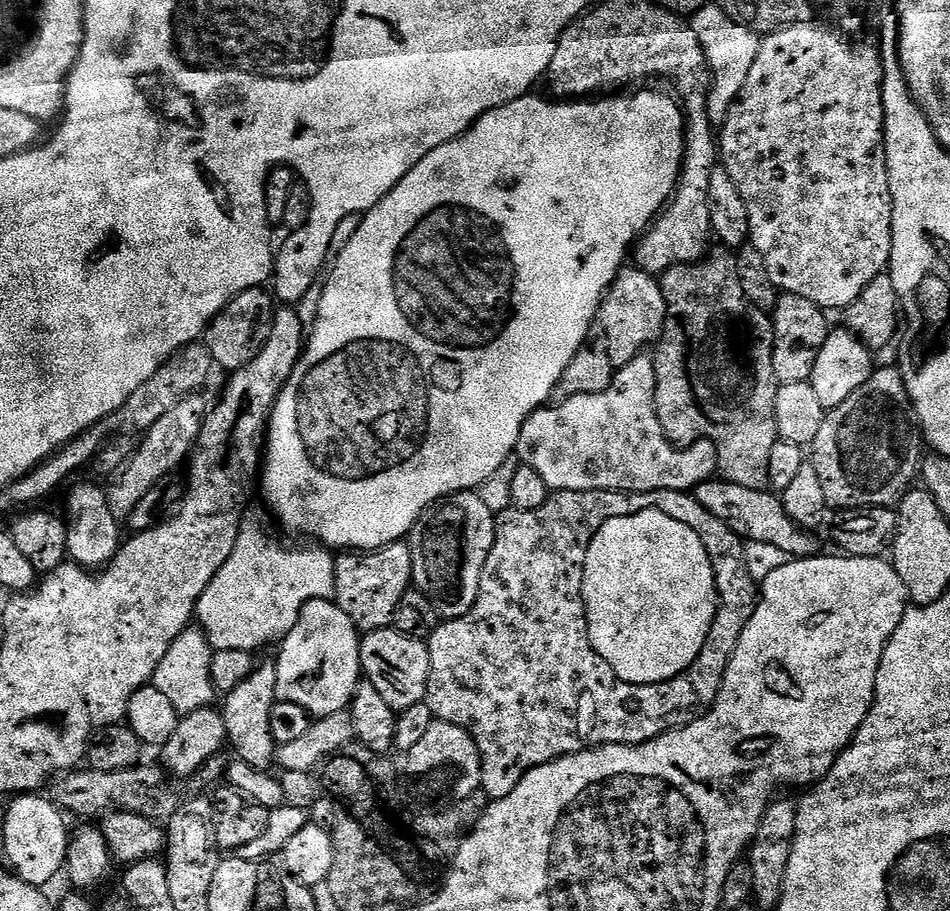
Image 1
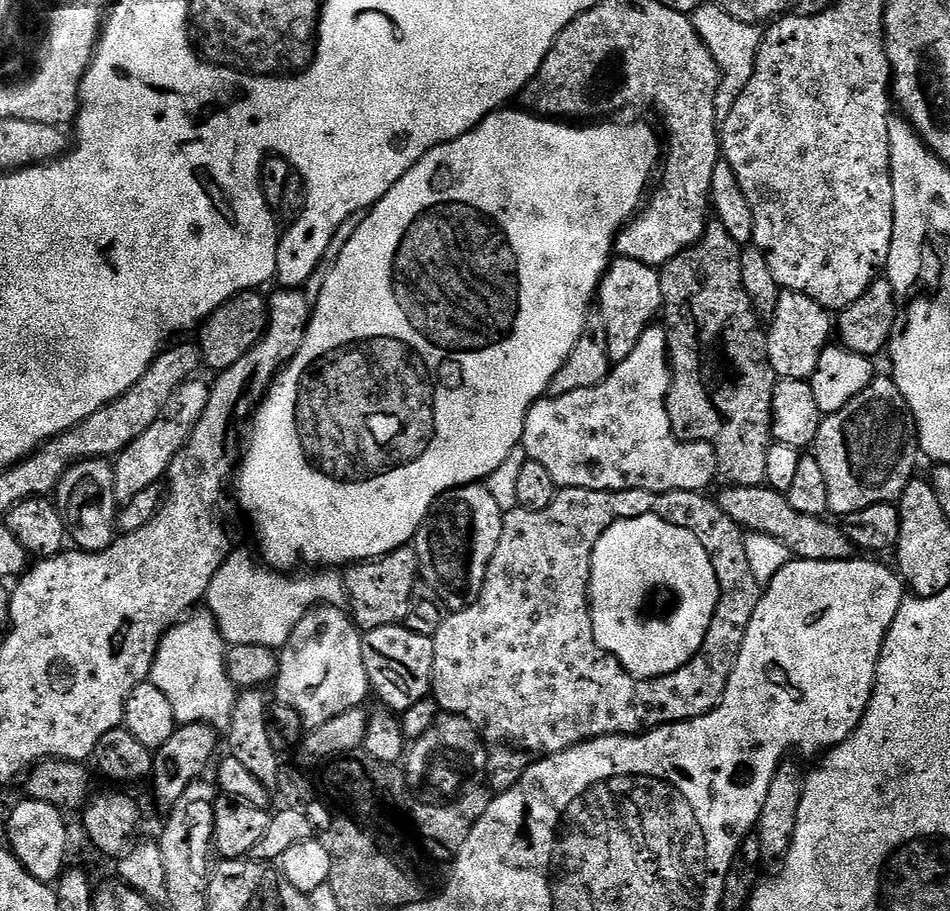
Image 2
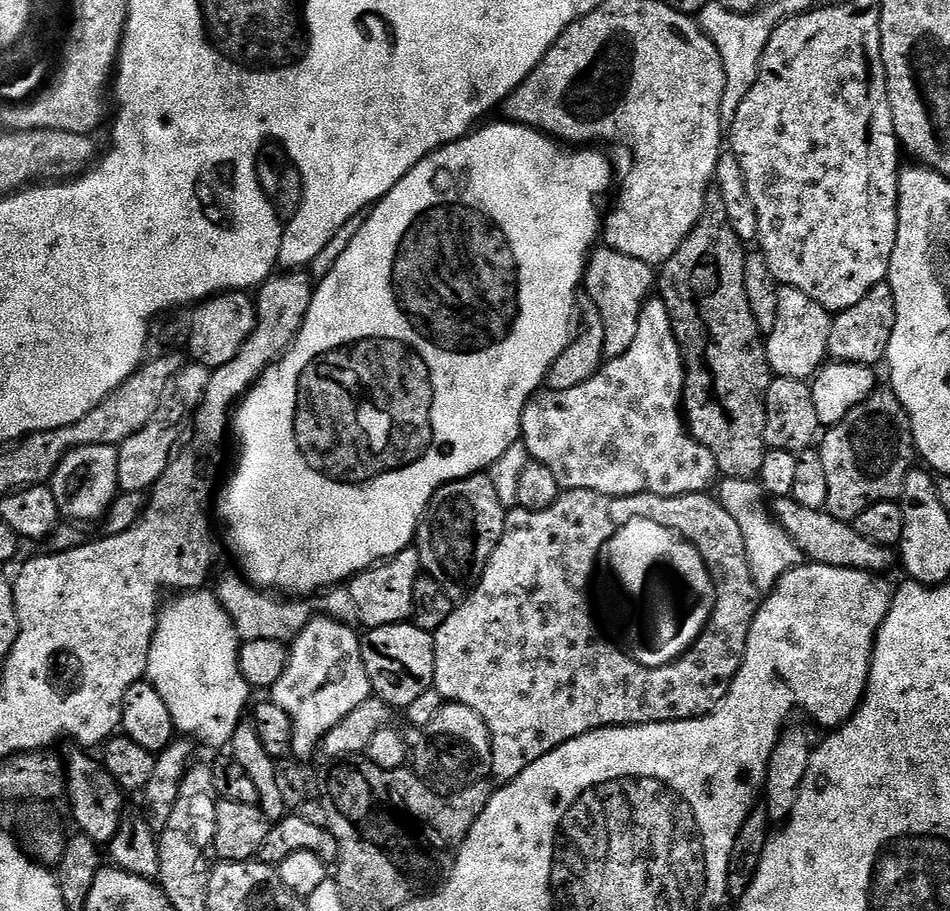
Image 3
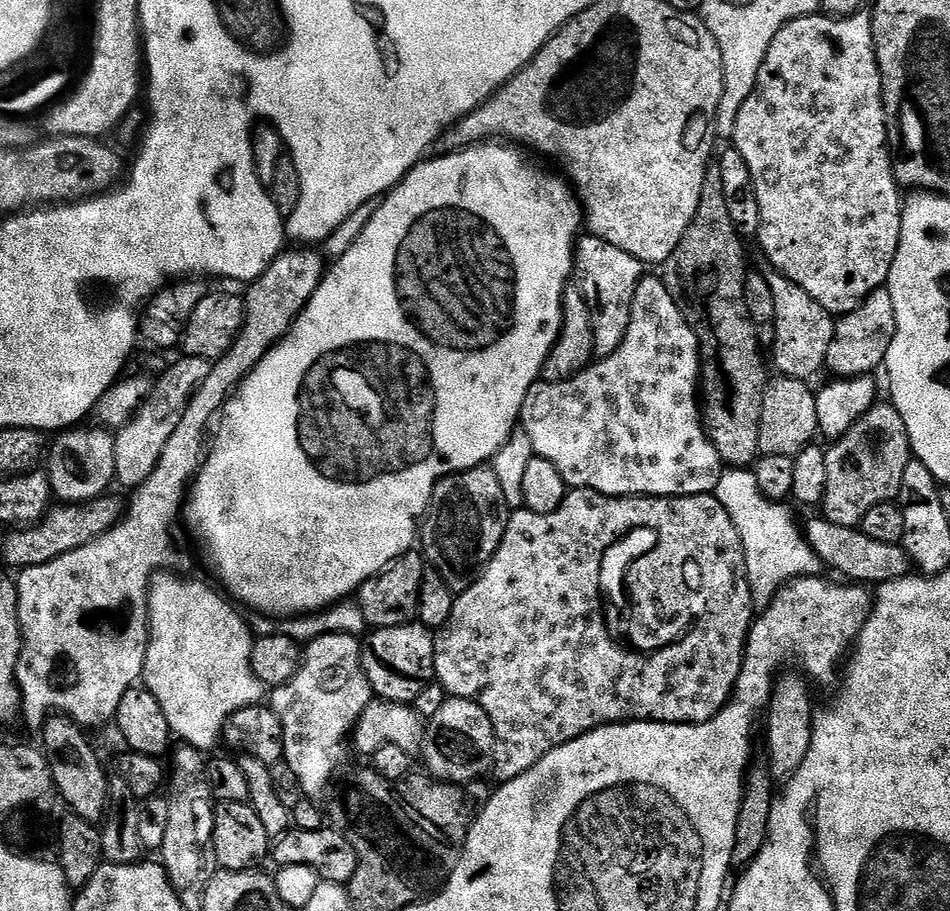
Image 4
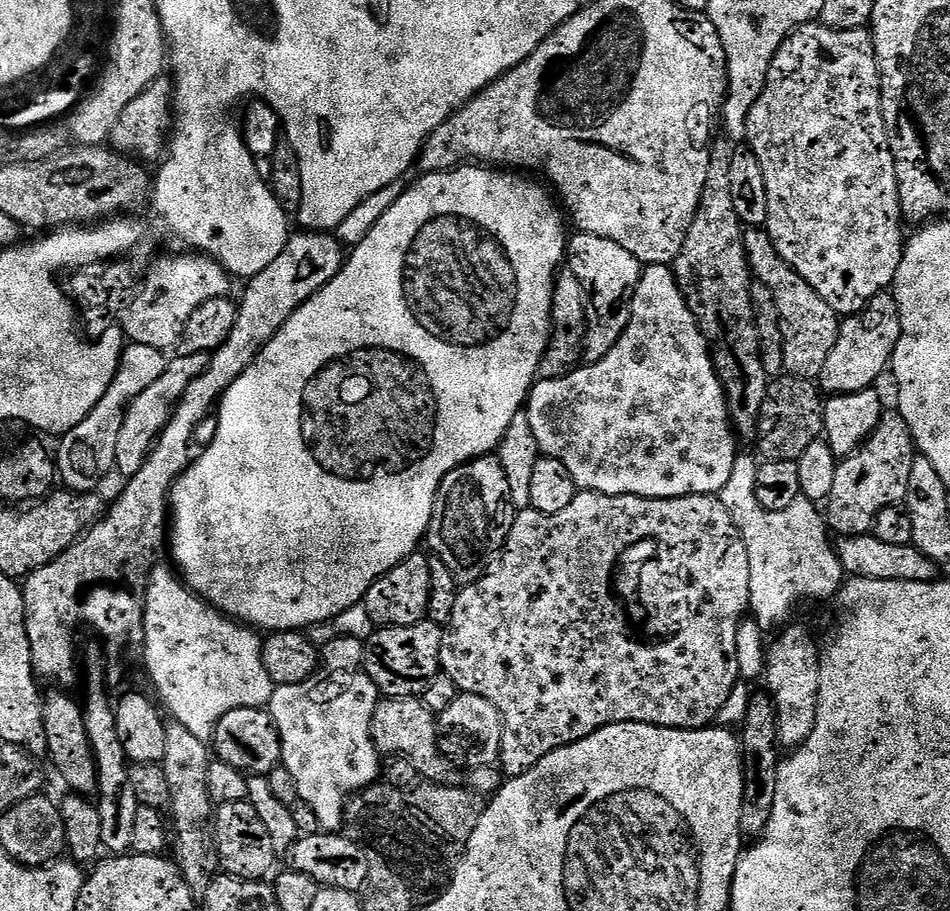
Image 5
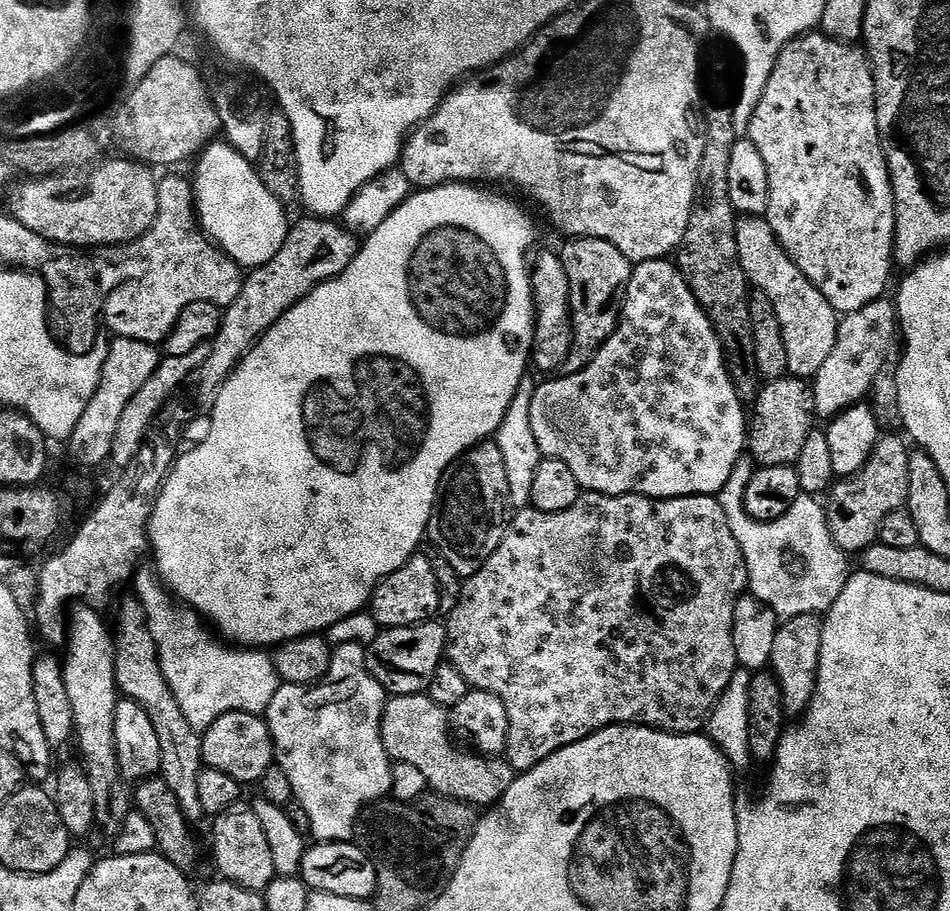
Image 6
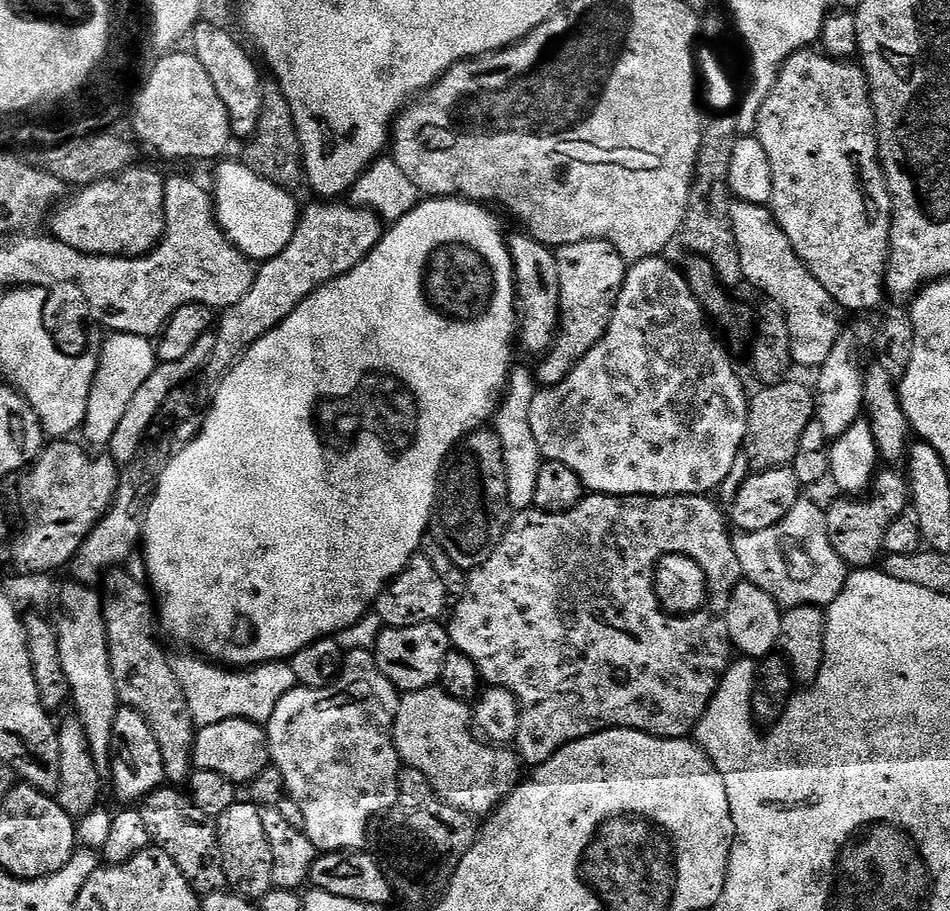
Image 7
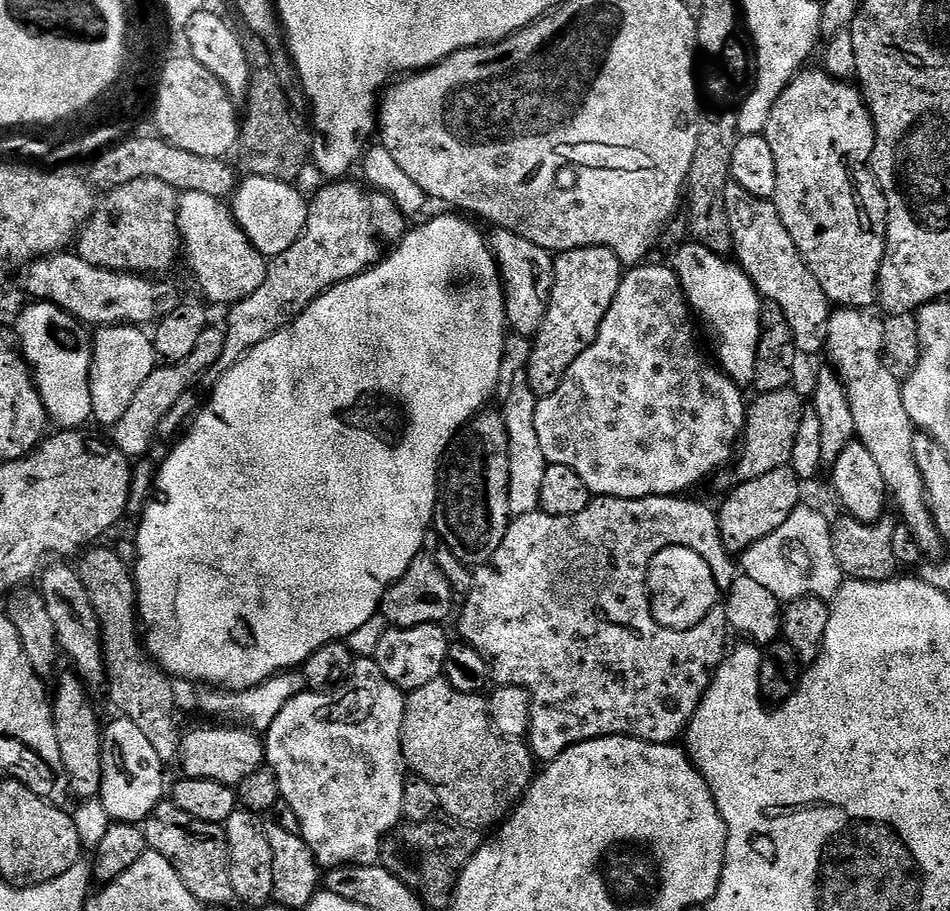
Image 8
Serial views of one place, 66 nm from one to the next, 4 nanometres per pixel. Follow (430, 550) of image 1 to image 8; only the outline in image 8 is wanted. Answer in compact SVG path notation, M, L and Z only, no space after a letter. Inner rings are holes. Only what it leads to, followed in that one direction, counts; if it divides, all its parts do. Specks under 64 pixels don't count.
M481 410L472 417L467 425L466 433L460 434L449 444L438 473L436 490L436 515L434 531L443 540L444 545L454 550L454 558L469 566L489 563L492 555L502 546L502 538L506 538L506 530L510 523L508 511L508 487L510 486L510 458L508 457L508 435L506 422L499 411Z

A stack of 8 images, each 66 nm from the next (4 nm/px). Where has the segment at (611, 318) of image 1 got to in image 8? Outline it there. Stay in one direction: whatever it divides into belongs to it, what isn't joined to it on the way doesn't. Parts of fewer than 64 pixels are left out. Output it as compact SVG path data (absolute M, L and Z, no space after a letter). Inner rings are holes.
M609 248L570 250L559 253L555 261L554 286L546 318L531 341L532 353L526 365L530 390L534 390L538 398L554 394L554 390L562 386L566 370L570 370L576 359L586 354L586 350L598 338L602 318L606 318L606 310L610 310L622 279L620 260Z

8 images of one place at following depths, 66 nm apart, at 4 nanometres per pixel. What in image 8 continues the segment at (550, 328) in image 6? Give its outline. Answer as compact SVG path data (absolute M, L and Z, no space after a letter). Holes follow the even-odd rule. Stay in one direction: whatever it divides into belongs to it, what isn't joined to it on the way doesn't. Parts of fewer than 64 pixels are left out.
M493 227L491 231L492 257L500 266L500 279L504 282L504 305L508 315L508 327L520 336L535 337L546 318L554 286L556 261L553 253L547 252L542 246L534 246L534 242L522 238L522 234L514 234L510 230L498 227Z

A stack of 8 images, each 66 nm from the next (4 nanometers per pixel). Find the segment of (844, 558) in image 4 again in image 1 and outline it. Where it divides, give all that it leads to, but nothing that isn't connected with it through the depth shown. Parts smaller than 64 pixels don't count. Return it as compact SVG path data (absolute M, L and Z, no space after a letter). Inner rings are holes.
M713 478L698 485L694 495L703 508L710 510L714 518L721 520L735 536L745 542L778 546L789 558L821 555L822 548L819 538L816 537L817 533L798 526L798 522L794 522L794 518L786 514L784 501L775 491L747 488L723 478Z

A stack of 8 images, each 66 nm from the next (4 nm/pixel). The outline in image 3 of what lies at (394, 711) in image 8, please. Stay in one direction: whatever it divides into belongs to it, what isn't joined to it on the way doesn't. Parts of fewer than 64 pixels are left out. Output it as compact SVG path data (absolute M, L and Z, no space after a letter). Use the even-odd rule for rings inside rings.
M312 620L302 634L291 641L288 649L288 665L270 689L270 699L286 714L294 726L292 756L317 755L320 742L350 710L362 706L373 695L372 683L362 662L360 636L355 627L339 624L336 620Z

